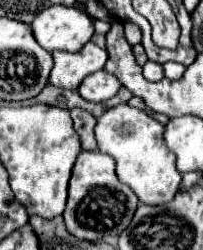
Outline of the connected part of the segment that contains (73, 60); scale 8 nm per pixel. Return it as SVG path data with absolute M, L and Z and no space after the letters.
M89 41L77 53L53 51L53 61L55 65L51 69L49 83L61 89L77 89L87 75L103 69L107 61L107 51Z

